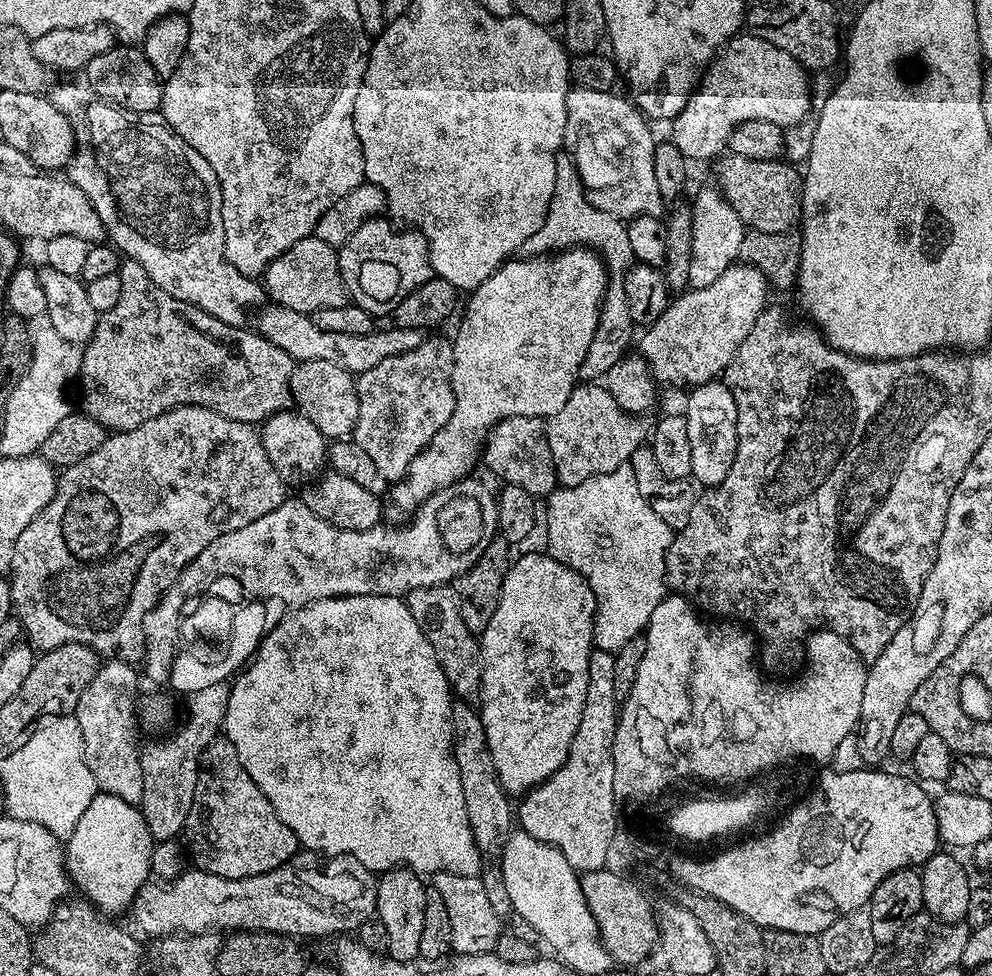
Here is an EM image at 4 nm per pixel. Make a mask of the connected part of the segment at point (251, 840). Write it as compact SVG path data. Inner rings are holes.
M217 738L204 748L200 759L200 773L194 790L194 802L190 806L190 814L184 823L183 835L186 839L186 848L190 853L190 860L195 867L203 872L218 874L222 878L237 880L247 876L257 876L263 872L274 870L278 866L287 864L298 852L296 835L278 818L274 806L258 790L258 786L246 774L234 746L227 738Z

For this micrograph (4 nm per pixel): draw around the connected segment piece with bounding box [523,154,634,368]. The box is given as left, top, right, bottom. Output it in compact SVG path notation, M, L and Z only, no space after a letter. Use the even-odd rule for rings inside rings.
M561 154L556 157L556 185L544 224L538 230L538 234L534 234L527 240L523 251L528 254L551 254L566 248L581 246L595 250L604 261L609 273L616 277L609 279L608 290L604 294L604 304L600 307L600 325L589 350L592 354L592 364L596 364L596 368L604 368L604 364L611 364L614 367L612 360L617 363L620 360L616 357L616 352L625 355L626 344L608 344L608 340L624 336L627 328L633 327L634 324L626 302L624 281L620 279L633 259L630 250L630 234L625 221L598 210L588 201L588 192L584 183L580 181L571 155Z

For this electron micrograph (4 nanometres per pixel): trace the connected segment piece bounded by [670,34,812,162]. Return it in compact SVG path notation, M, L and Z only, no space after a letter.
M737 34L717 51L712 63L704 69L695 92L688 97L686 106L676 115L675 120L671 121L671 143L676 144L678 150L682 150L682 154L690 162L712 159L715 161L729 147L729 136L733 128L744 122L762 119L776 123L783 130L803 125L807 121L804 119L807 118L808 111L812 108L808 77L809 73L803 65L773 43L749 34Z

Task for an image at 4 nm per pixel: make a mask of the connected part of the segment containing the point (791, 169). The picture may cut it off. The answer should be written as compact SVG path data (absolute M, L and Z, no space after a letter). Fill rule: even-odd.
M728 154L719 161L719 164L718 187L730 202L730 206L734 206L738 218L742 218L744 225L751 231L792 232L795 224L801 223L804 182L801 169L795 163L785 162L780 158L754 161L750 158Z

